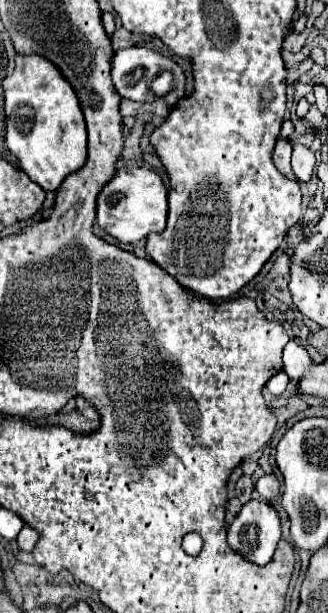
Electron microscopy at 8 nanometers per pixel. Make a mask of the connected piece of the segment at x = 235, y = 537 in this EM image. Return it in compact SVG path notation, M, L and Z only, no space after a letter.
M249 500L227 530L233 550L255 564L271 562L281 540L279 512L263 500Z

